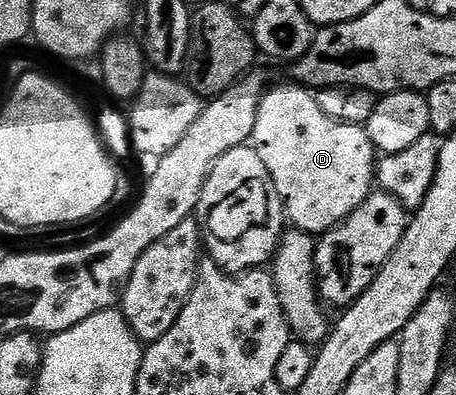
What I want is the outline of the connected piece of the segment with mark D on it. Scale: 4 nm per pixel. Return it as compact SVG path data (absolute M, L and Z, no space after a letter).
M292 83L270 87L266 91L261 105L257 107L251 146L259 154L263 166L267 166L267 174L271 174L275 190L279 190L288 223L300 232L324 234L336 224L342 224L374 191L379 153L371 142L368 127L327 118L327 114L319 110L316 95L308 87Z

